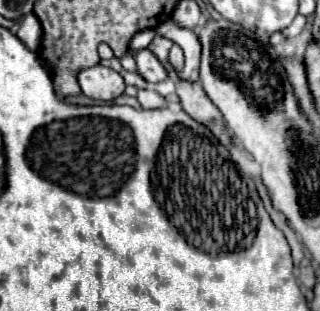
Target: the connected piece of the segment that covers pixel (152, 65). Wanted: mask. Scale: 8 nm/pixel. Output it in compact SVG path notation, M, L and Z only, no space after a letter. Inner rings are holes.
M148 48L140 50L134 58L136 58L136 64L138 64L138 72L144 76L146 82L156 84L156 82L162 82L168 76L166 68L160 64L160 60L156 56L152 56L152 52L148 52Z

